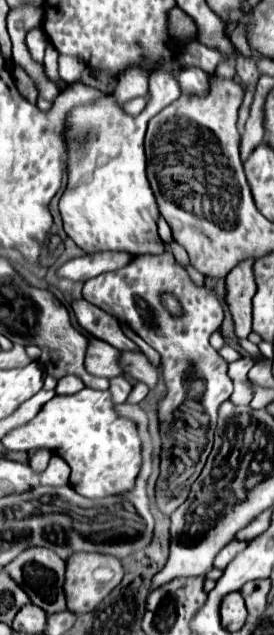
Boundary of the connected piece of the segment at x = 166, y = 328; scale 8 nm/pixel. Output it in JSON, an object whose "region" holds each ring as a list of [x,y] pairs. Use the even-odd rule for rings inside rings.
{"region":[[[164,251],[162,255],[136,255],[124,269],[102,273],[95,281],[93,278],[86,281],[82,295],[112,317],[124,321],[160,353],[160,375],[164,379],[166,395],[156,405],[162,453],[154,501],[164,515],[172,515],[188,499],[190,487],[212,451],[216,409],[232,395],[232,379],[226,373],[228,363],[208,343],[210,335],[222,323],[222,305],[208,287],[198,287],[190,281],[188,273],[176,263],[170,251]],[[164,293],[178,299],[182,315],[172,315],[164,307]]]}

